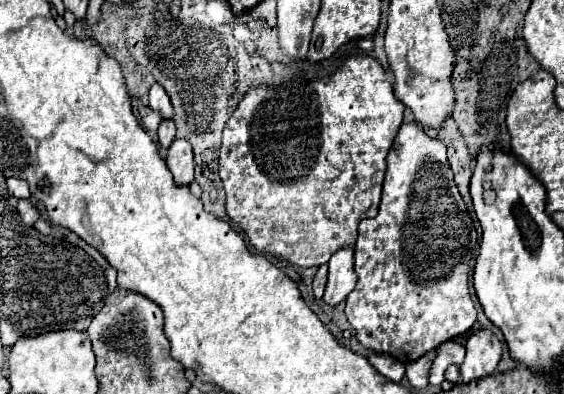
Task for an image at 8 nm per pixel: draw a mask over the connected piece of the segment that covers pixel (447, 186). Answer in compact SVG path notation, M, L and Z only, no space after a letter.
M415 121L401 123L387 155L379 215L359 223L359 239L355 245L357 287L347 297L345 315L361 345L391 355L407 365L441 343L467 333L477 321L477 309L469 293L469 273L475 247L477 231L453 181L445 145L431 139Z

